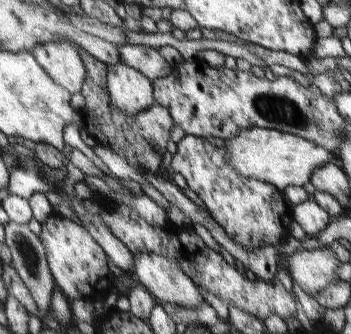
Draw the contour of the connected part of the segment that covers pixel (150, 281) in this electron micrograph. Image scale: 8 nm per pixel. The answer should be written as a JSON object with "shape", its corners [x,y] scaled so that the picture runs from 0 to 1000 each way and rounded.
{"shape":[[[376,757],[370,829],[387,853],[405,853],[456,913],[507,913],[553,925],[581,907],[570,865],[519,811],[507,781],[484,781],[444,757]]]}

